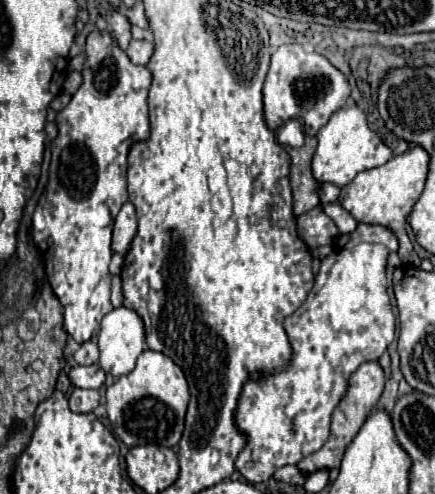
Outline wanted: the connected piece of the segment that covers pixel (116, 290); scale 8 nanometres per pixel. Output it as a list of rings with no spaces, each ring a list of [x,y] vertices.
[[[119,275],[112,277],[110,301],[114,308],[123,305],[122,281]]]

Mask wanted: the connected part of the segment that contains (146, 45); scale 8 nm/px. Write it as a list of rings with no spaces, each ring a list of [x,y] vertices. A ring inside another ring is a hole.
[[[132,40],[126,54],[134,64],[148,64],[150,56],[154,52],[154,44],[148,40]]]

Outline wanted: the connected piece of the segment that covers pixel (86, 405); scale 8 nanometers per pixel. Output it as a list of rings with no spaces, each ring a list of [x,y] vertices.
[[[74,388],[74,392],[70,394],[70,410],[72,412],[92,412],[98,406],[98,400],[100,400],[98,390]]]

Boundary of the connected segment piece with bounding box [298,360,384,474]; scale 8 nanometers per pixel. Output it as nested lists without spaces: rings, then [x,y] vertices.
[[[378,360],[374,362],[364,362],[352,376],[350,376],[350,384],[348,384],[348,394],[344,396],[344,400],[338,404],[338,408],[334,410],[332,416],[332,430],[330,430],[330,438],[326,440],[326,444],[314,452],[304,456],[304,460],[298,462],[298,468],[306,474],[312,474],[316,470],[330,470],[330,468],[338,468],[340,460],[344,456],[346,446],[352,442],[352,438],[358,434],[358,430],[362,428],[366,416],[376,408],[378,398],[384,390],[384,370],[380,366]]]

